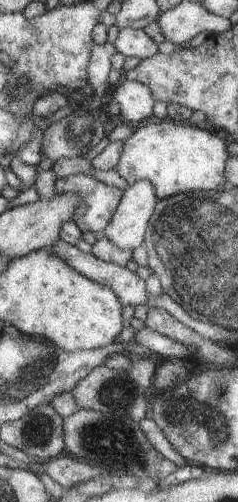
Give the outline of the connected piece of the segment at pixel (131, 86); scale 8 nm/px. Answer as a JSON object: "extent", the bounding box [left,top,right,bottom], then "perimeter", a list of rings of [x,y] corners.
{"extent":[110,78,155,123],"perimeter":[[[122,78],[112,87],[110,99],[120,104],[124,121],[144,123],[153,119],[152,107],[155,98],[144,83]]]}

